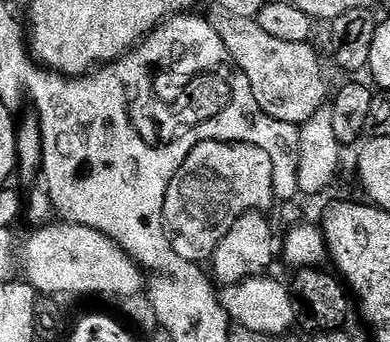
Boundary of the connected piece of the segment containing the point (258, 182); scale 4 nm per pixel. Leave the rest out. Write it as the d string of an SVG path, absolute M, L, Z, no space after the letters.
M204 141L188 153L184 165L172 177L172 185L168 185L168 193L164 197L164 229L172 249L176 249L184 261L199 265L213 260L216 249L224 237L228 237L228 229L236 225L240 217L250 211L269 212L269 207L276 202L274 193L274 174L272 173L272 157L264 149L247 143L221 143L220 141Z

